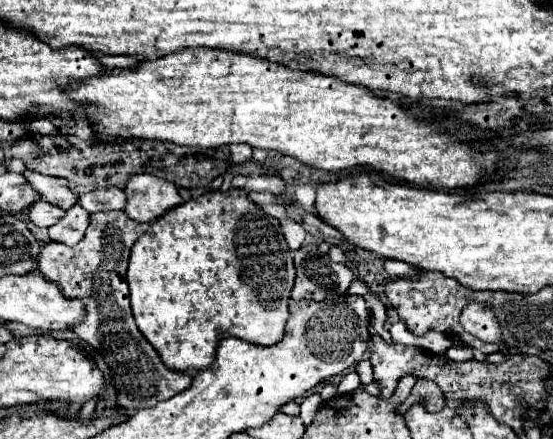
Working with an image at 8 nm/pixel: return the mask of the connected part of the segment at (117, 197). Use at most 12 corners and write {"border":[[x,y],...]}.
{"border":[[117,187],[79,197],[89,213],[123,211],[125,193]]}

